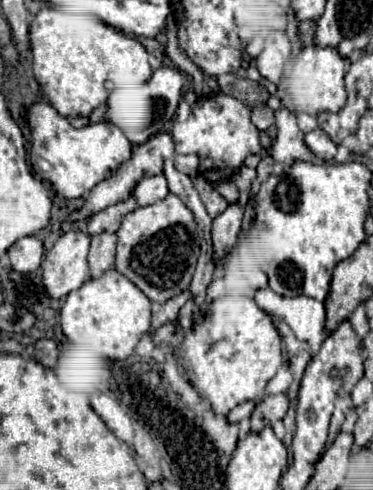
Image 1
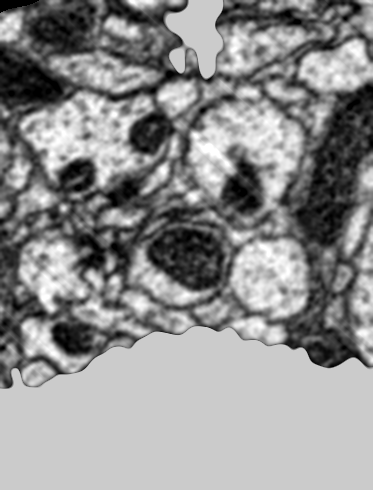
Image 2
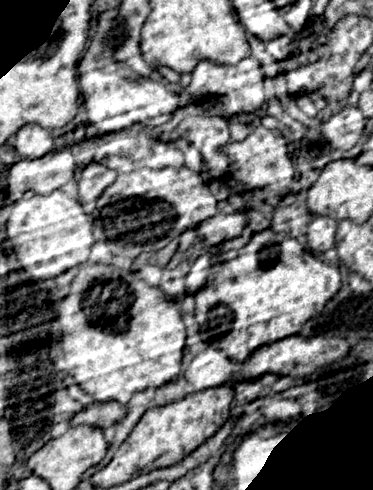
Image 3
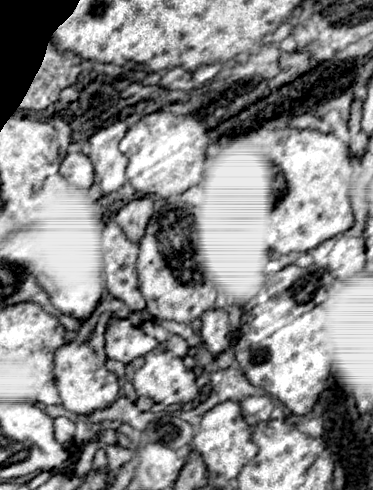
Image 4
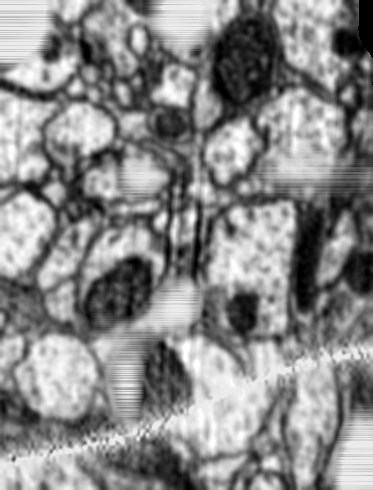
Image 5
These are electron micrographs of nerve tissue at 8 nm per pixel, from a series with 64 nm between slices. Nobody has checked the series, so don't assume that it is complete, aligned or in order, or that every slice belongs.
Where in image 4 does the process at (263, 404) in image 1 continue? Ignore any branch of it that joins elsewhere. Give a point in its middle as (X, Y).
(358, 143)

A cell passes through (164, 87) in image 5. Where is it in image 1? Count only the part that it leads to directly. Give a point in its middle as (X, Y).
(271, 63)

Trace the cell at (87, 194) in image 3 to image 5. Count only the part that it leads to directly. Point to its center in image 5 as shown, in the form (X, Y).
(61, 305)

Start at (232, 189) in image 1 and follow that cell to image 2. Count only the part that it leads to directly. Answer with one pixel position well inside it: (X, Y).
(105, 237)

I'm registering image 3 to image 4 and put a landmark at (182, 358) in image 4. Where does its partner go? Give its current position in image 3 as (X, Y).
(249, 182)

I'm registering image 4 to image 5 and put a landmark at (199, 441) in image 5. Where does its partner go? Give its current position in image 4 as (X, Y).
(303, 136)

